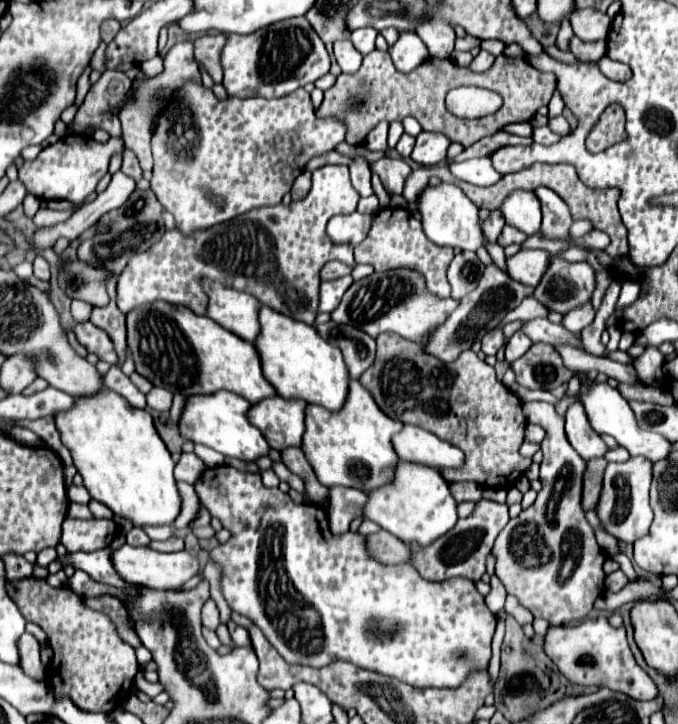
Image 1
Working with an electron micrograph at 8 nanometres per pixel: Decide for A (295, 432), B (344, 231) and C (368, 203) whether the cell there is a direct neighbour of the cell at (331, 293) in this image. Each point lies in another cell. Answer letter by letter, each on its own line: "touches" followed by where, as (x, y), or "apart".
A: apart
B: apart
C: apart

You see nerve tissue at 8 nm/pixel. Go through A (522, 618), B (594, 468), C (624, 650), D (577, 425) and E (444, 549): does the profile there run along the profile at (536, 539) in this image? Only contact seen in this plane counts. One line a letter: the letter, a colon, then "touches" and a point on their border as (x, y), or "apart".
A: touches (521, 604)
B: touches (581, 487)
C: touches (571, 622)
D: touches (569, 441)
E: touches (499, 534)

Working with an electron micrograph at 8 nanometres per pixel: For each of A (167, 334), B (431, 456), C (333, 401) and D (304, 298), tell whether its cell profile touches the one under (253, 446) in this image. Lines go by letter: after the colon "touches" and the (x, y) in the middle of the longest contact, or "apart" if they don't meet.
A: touches (223, 390)
B: apart
C: apart
D: apart

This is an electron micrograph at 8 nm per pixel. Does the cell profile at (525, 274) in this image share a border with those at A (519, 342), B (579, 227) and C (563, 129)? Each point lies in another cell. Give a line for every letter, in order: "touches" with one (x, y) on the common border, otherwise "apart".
A: apart
B: apart
C: apart

